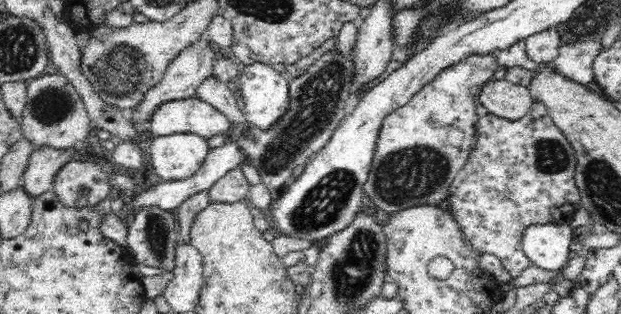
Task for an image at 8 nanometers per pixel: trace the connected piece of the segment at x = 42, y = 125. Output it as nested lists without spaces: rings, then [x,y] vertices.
[[[52,69],[27,82],[27,103],[20,118],[20,125],[22,136],[34,143],[35,149],[52,145],[58,149],[70,150],[74,144],[78,144],[93,132],[91,118],[80,93],[66,76]]]

